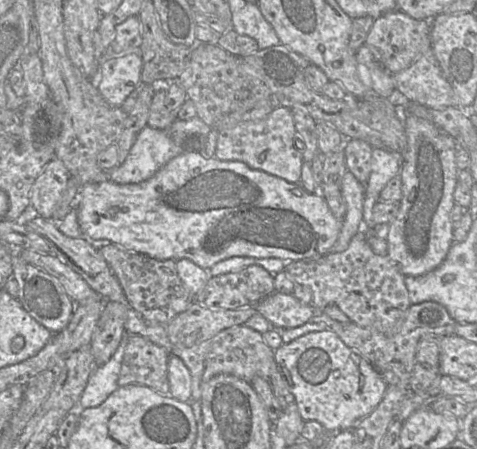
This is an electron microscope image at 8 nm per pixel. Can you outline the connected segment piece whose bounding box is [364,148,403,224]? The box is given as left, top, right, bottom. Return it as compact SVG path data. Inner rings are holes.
M373 148L371 173L366 184L364 198L364 221L369 224L369 217L374 204L386 184L399 175L403 164L402 153Z

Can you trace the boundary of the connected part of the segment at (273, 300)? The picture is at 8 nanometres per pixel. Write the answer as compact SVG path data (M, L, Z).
M274 292L256 306L257 312L278 329L291 329L311 321L316 311L292 294Z

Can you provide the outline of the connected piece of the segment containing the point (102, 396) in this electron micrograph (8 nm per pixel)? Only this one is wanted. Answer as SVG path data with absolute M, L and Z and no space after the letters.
M125 331L117 350L107 363L94 368L79 399L80 409L99 406L119 387L118 377L128 335L132 334Z

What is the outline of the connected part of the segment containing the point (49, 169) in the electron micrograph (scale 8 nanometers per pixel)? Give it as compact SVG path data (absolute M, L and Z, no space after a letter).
M54 158L45 166L30 191L30 206L38 217L52 219L69 179L70 174L61 160Z

